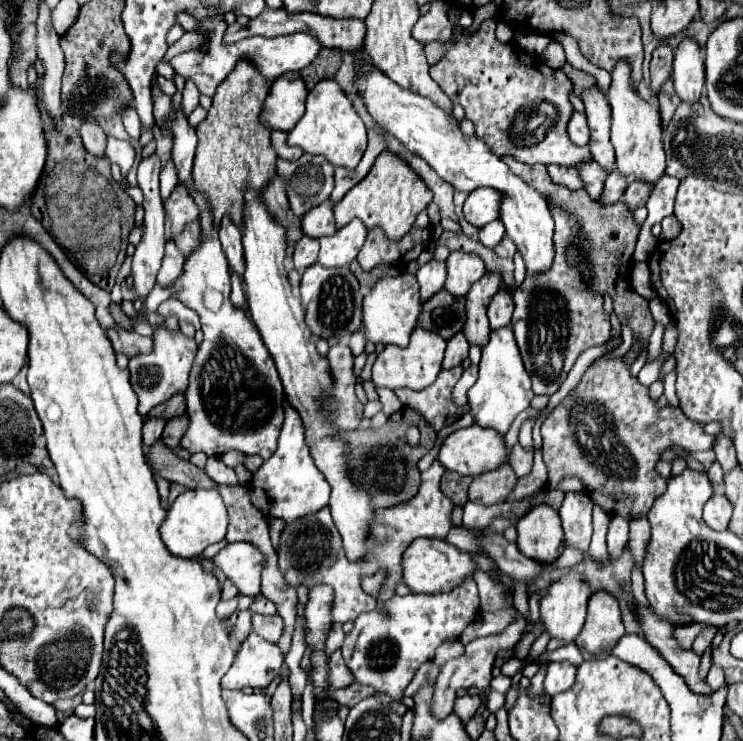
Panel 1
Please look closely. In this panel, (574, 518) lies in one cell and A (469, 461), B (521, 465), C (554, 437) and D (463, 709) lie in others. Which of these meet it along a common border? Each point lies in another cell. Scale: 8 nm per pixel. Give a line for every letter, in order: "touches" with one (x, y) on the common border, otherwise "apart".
A: apart
B: apart
C: touches (589, 497)
D: apart

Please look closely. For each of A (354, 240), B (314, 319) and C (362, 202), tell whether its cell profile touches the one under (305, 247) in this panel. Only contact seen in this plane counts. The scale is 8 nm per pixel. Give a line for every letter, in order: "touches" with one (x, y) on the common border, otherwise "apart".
A: touches (318, 250)
B: touches (308, 267)
C: apart

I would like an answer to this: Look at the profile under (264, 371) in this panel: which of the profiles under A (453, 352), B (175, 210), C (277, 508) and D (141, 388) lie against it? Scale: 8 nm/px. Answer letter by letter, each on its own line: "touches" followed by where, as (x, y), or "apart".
A: apart
B: touches (193, 198)
C: touches (279, 430)
D: touches (191, 368)

